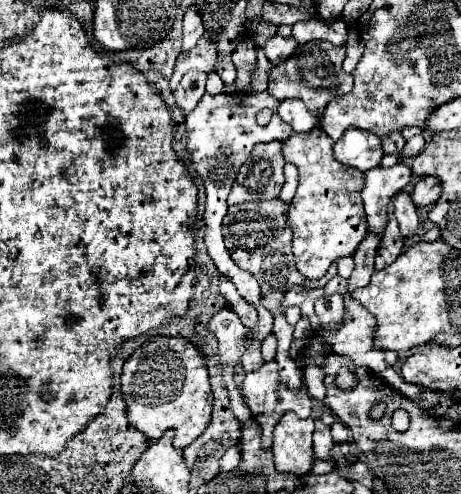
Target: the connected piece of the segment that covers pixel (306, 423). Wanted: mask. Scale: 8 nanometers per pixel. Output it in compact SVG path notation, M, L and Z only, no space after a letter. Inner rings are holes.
M287 412L281 422L275 426L273 454L277 472L291 472L295 476L305 476L313 462L313 418L299 418L293 412Z

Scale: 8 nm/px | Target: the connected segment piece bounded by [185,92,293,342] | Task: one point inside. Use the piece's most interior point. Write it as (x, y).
(222, 131)

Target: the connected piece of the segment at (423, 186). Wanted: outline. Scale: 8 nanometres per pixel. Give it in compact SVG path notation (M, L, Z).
M423 176L411 194L415 206L431 206L441 196L441 182L435 176Z

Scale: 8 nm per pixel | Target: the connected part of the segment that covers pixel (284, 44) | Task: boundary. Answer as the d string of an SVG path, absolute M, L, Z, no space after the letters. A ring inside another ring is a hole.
M273 36L265 42L263 52L267 54L267 58L271 60L273 66L277 66L279 62L285 62L287 58L291 58L291 54L295 54L299 42L295 38L283 38L283 36Z

